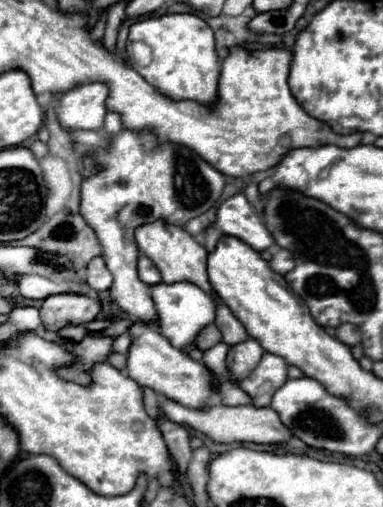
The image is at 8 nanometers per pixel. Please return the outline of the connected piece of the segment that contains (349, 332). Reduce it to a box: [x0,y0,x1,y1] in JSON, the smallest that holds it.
[336,324,360,346]

